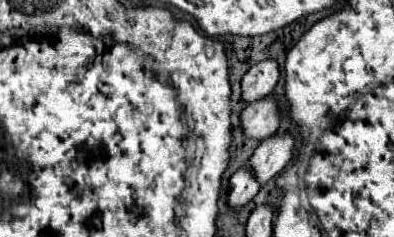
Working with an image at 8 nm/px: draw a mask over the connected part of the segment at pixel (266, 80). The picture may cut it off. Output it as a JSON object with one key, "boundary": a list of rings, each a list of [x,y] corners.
{"boundary":[[[264,60],[254,64],[242,78],[242,98],[250,104],[254,100],[264,98],[266,94],[270,94],[274,90],[274,86],[278,84],[278,62],[276,60]]]}

